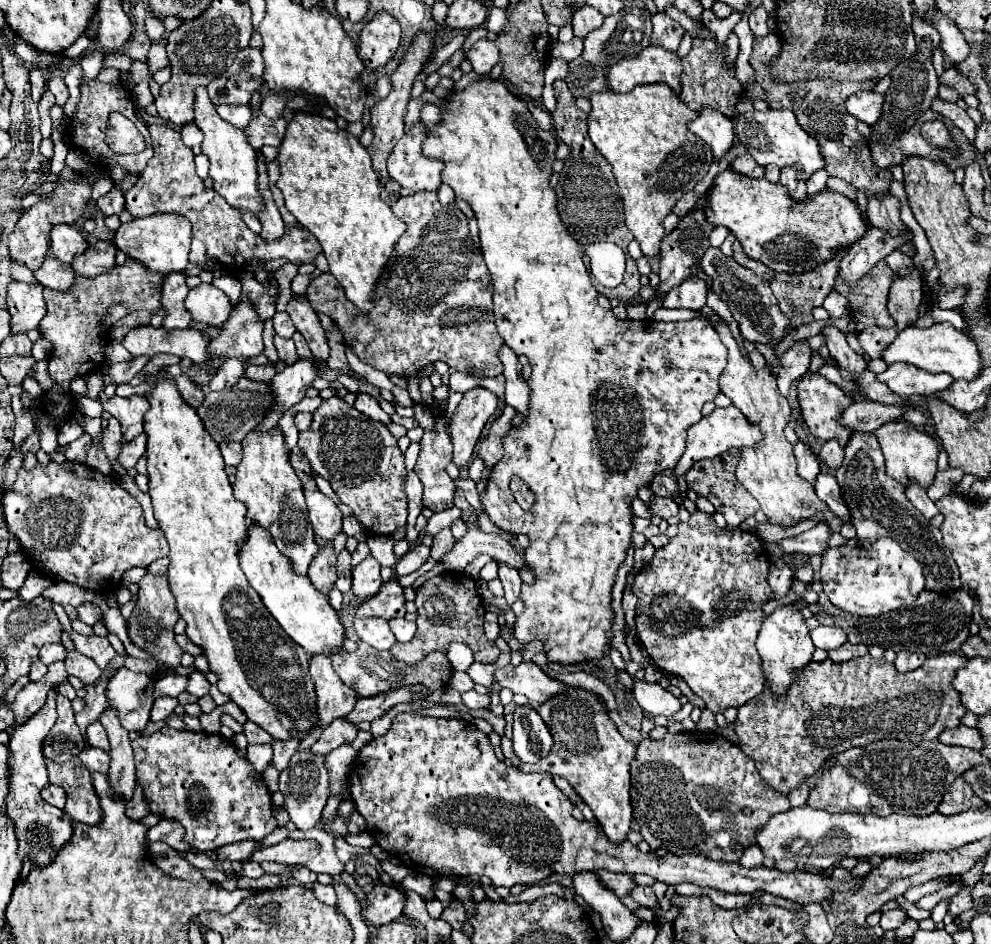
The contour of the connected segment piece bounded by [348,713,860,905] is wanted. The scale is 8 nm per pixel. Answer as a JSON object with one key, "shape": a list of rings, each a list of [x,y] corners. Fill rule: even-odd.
{"shape":[[[398,713],[390,731],[382,737],[376,737],[372,739],[370,743],[366,743],[356,759],[354,759],[354,765],[352,765],[352,771],[348,775],[348,789],[350,789],[350,797],[356,805],[356,811],[364,817],[366,821],[366,831],[376,839],[376,843],[390,855],[398,857],[406,867],[410,867],[414,873],[418,875],[428,875],[428,877],[466,877],[466,875],[486,875],[492,885],[502,885],[502,887],[514,887],[514,885],[536,885],[540,883],[542,879],[550,877],[552,873],[578,873],[578,871],[598,871],[598,869],[608,869],[608,871],[614,871],[614,873],[628,873],[628,875],[638,875],[638,873],[644,873],[644,875],[650,875],[654,877],[656,881],[662,881],[666,885],[678,885],[678,883],[694,883],[694,885],[700,885],[700,887],[712,887],[712,889],[720,889],[720,891],[728,891],[728,893],[754,893],[754,891],[764,891],[764,893],[770,893],[770,895],[778,895],[778,897],[784,897],[784,899],[790,899],[790,901],[796,901],[800,905],[806,905],[806,903],[816,903],[828,895],[832,895],[834,891],[856,891],[858,887],[858,881],[860,879],[854,879],[852,883],[836,883],[832,879],[826,879],[826,877],[820,877],[820,875],[814,875],[814,873],[804,873],[804,871],[794,871],[794,873],[782,873],[778,869],[766,869],[766,867],[758,867],[758,869],[744,869],[740,863],[724,863],[724,861],[712,861],[704,855],[682,855],[682,857],[676,857],[676,855],[664,855],[664,857],[658,857],[656,853],[648,851],[648,853],[642,853],[638,847],[634,847],[630,841],[622,841],[622,843],[612,843],[608,837],[604,837],[604,831],[602,827],[594,821],[594,823],[586,823],[586,821],[578,821],[572,817],[572,801],[554,785],[552,781],[552,775],[550,773],[524,773],[520,771],[518,767],[514,765],[504,765],[502,761],[498,761],[496,753],[494,753],[494,747],[490,745],[488,741],[488,735],[484,735],[482,731],[478,731],[472,723],[468,721],[462,721],[462,719],[434,719],[434,717],[424,717],[424,715],[412,715],[412,713]]]}

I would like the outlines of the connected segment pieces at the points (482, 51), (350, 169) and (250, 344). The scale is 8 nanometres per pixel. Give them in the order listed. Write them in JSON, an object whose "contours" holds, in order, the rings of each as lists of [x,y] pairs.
{"contours":[[[[480,39],[474,43],[474,47],[468,49],[466,59],[472,63],[472,69],[478,75],[486,75],[498,63],[498,47],[490,39]]],[[[296,111],[286,127],[284,141],[278,147],[276,163],[280,167],[280,179],[276,185],[284,195],[286,209],[298,219],[304,229],[308,229],[320,241],[330,265],[330,273],[344,287],[348,301],[352,301],[360,311],[366,313],[368,309],[372,309],[370,297],[376,287],[374,283],[380,277],[380,269],[392,255],[398,237],[406,231],[406,225],[380,199],[378,175],[372,169],[368,151],[354,135],[338,129],[336,121],[322,115]]],[[[240,299],[230,319],[222,325],[220,337],[210,341],[208,355],[211,358],[224,357],[239,360],[260,355],[264,349],[262,331],[264,331],[264,321],[260,319],[252,301]]]]}

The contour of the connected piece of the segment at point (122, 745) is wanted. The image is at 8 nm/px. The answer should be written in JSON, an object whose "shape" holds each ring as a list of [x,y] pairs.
{"shape":[[[106,707],[100,715],[100,723],[104,725],[110,739],[110,781],[118,795],[132,797],[136,787],[136,765],[134,765],[134,749],[130,745],[128,731],[120,725],[118,711],[114,707]]]}

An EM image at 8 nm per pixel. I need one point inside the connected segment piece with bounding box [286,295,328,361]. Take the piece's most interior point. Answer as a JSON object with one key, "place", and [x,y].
{"place":[306,321]}

